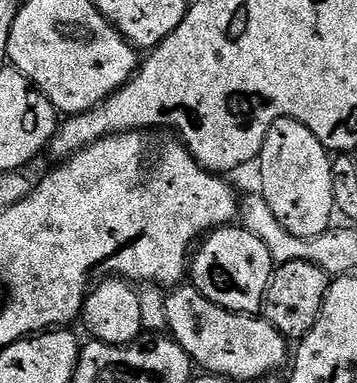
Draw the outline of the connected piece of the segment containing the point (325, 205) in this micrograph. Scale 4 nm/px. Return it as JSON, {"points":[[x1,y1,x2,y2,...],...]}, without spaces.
{"points":[[289,117,278,119,266,131,260,165,260,189,265,203,274,211,274,219,298,239,314,239,333,228,336,204,330,171,332,157,314,131]]}

